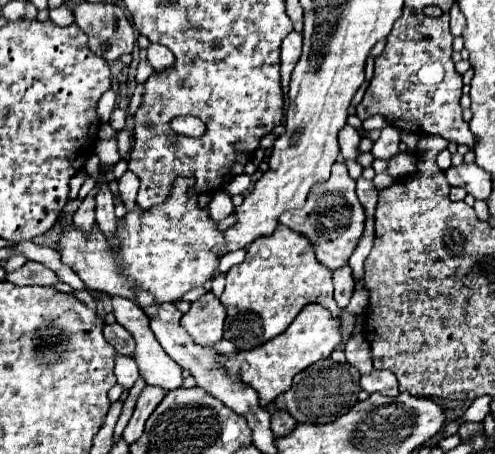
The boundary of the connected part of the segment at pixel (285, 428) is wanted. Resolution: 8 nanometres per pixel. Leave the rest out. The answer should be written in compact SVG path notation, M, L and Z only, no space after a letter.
M278 409L274 415L272 415L272 433L276 437L282 437L282 435L288 435L294 427L296 427L296 419L292 415L288 415L286 409Z

